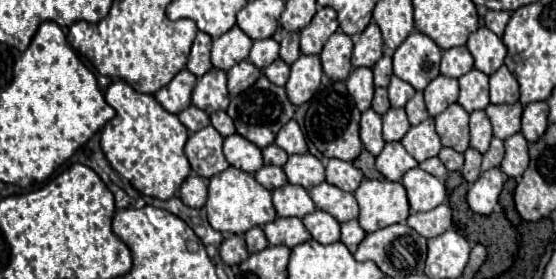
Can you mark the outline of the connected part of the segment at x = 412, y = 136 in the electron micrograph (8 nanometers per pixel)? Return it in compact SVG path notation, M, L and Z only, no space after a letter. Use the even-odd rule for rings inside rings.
M426 119L416 127L410 127L410 131L404 135L402 139L404 149L418 161L426 161L430 157L436 157L442 149L440 145L440 137L434 131L434 119Z

